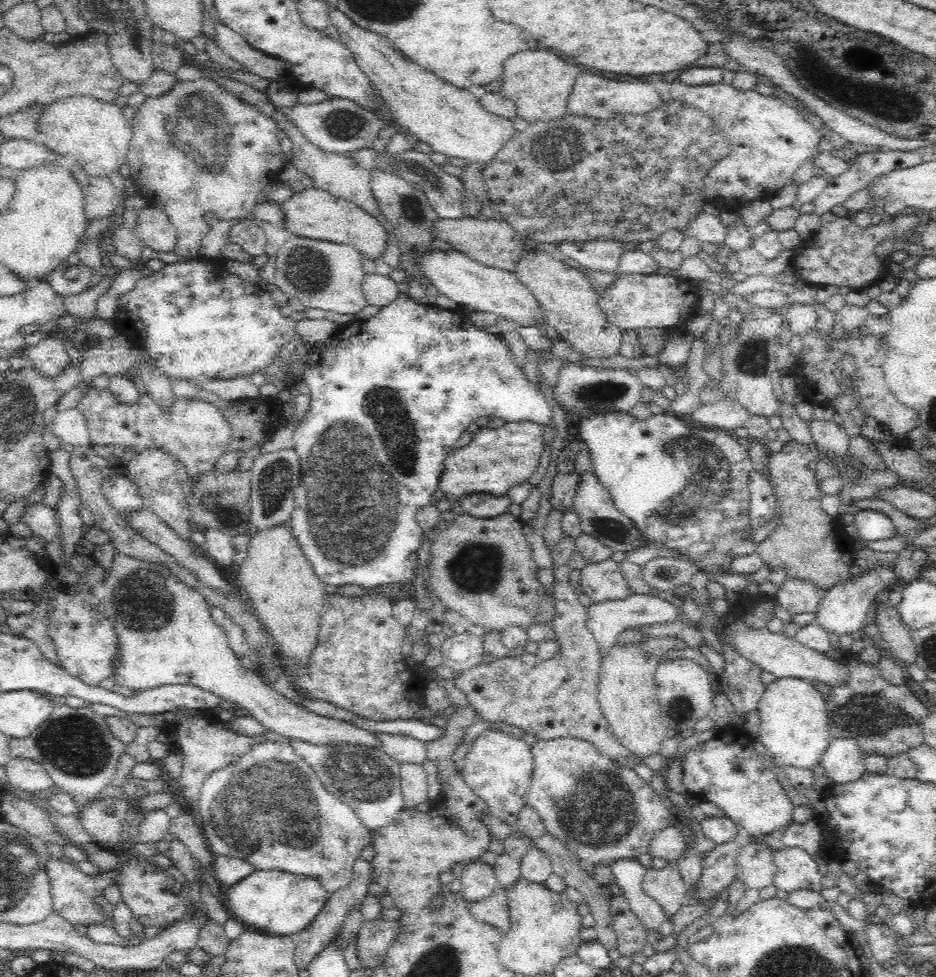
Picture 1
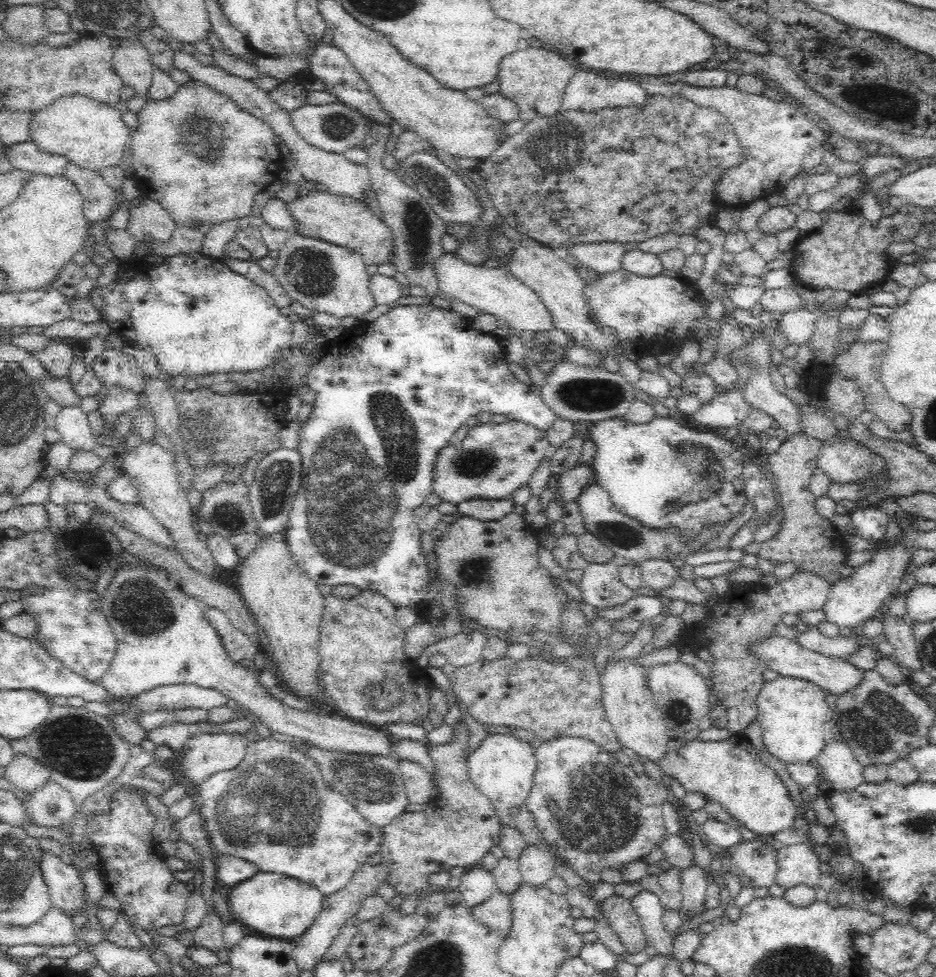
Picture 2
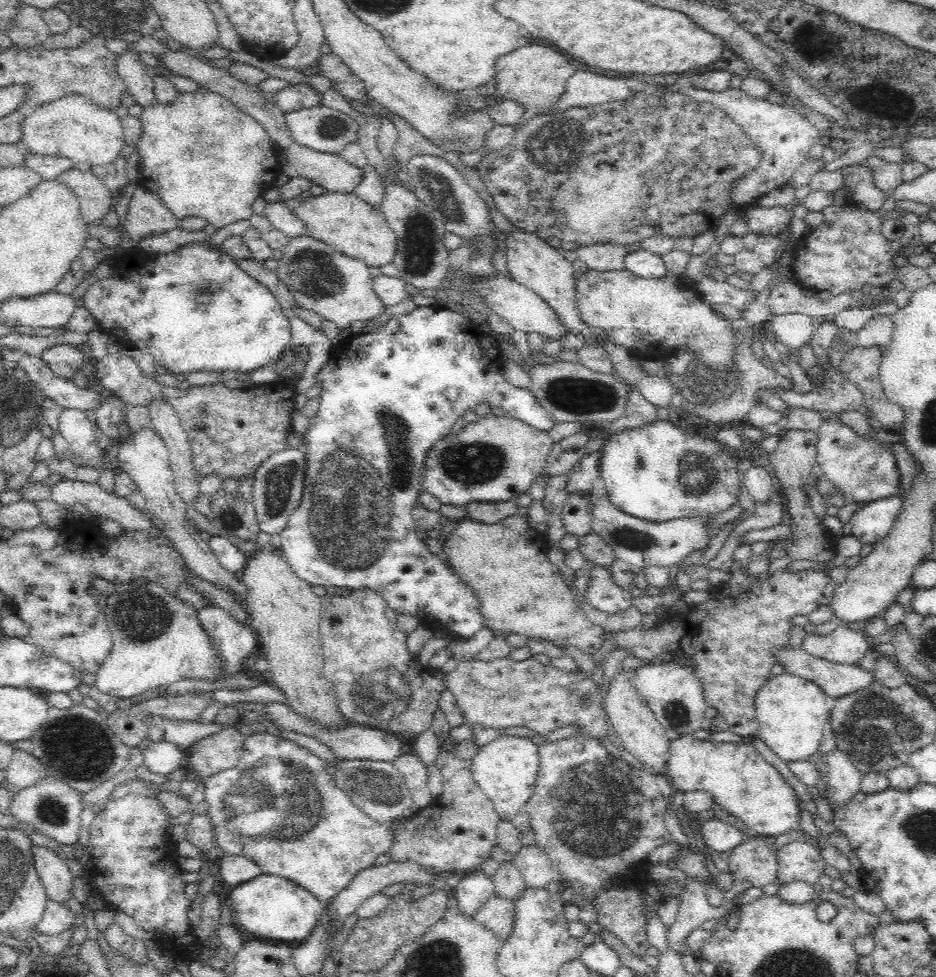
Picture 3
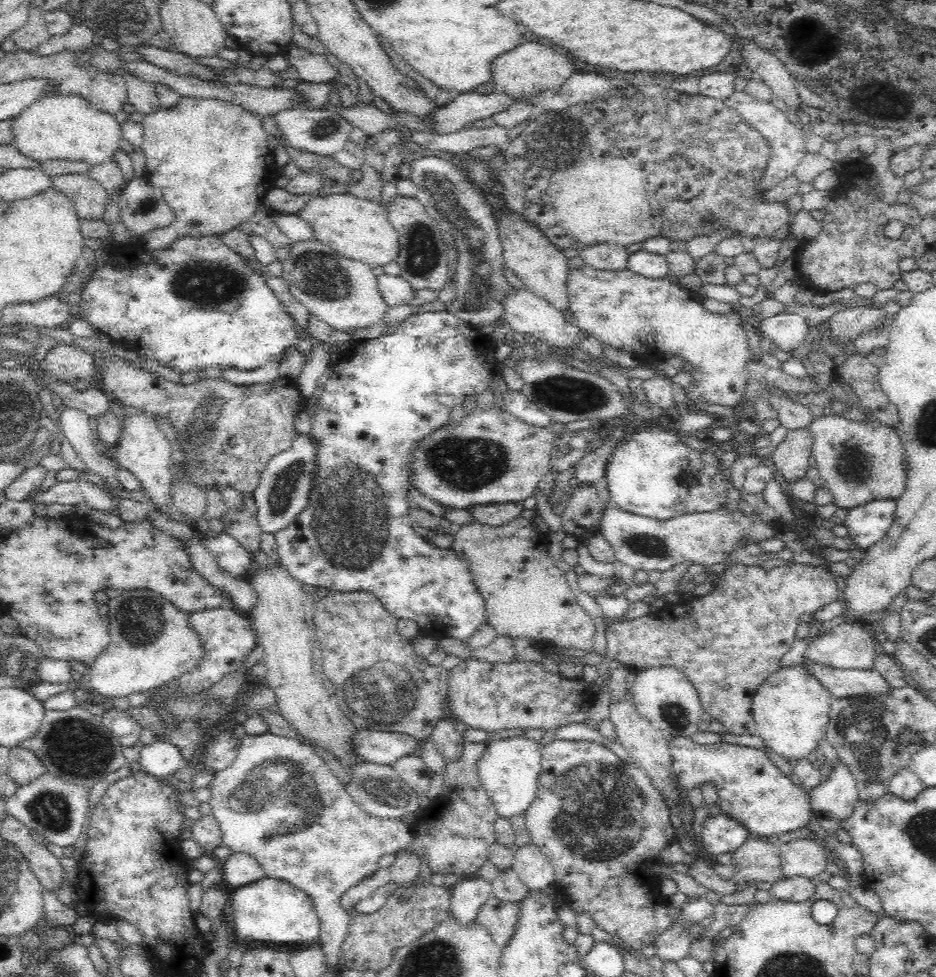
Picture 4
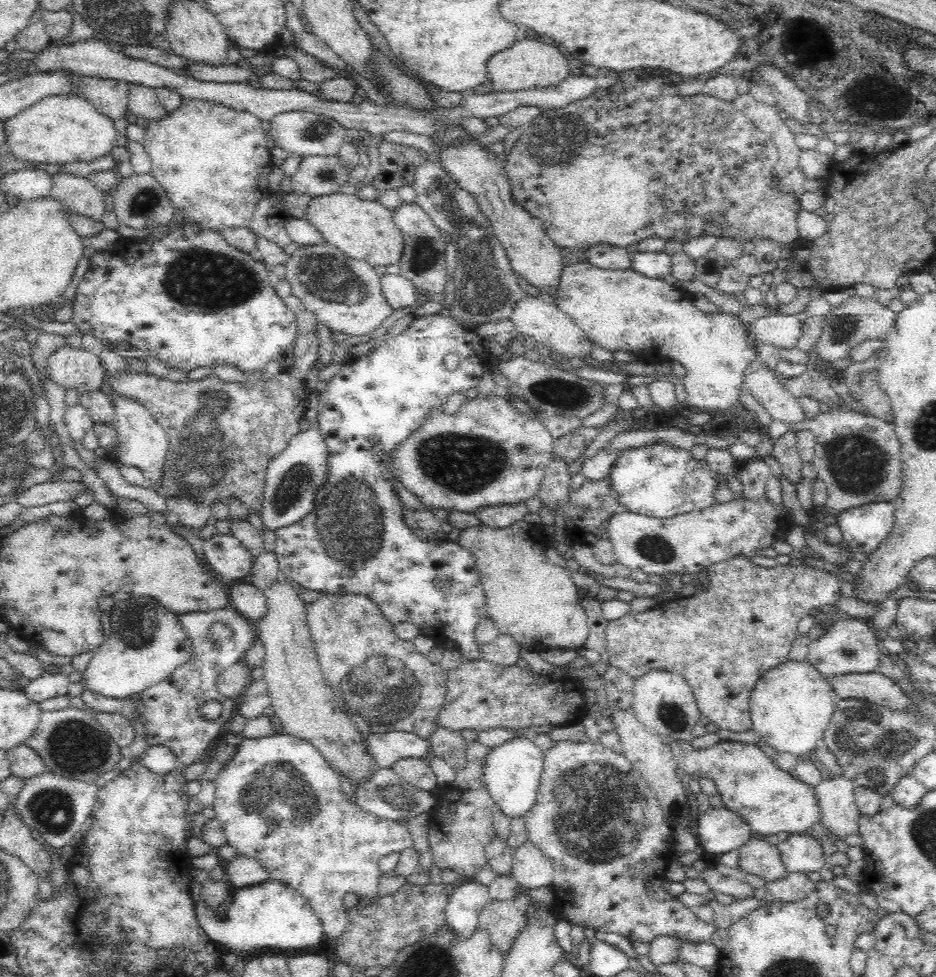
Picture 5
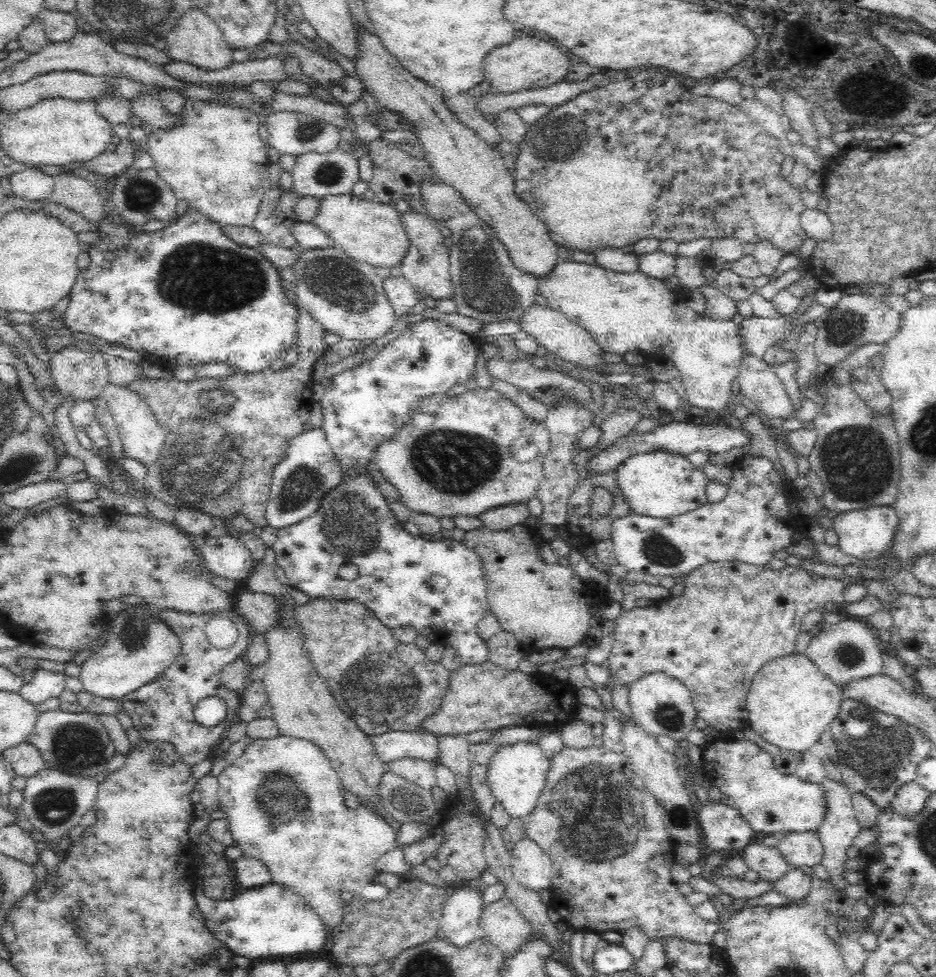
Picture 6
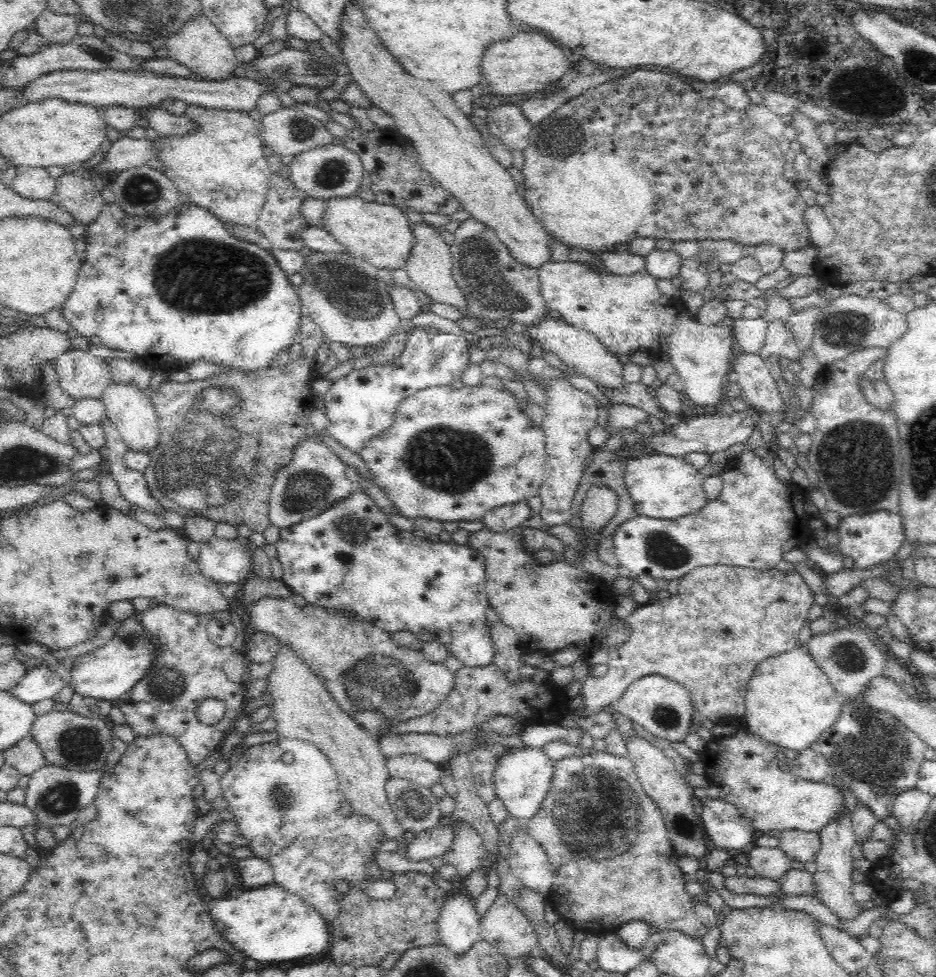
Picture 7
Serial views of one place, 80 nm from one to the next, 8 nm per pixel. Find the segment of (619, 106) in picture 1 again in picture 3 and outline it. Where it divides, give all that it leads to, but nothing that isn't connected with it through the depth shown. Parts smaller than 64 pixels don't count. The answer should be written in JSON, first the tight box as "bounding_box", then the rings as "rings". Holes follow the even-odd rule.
{"bounding_box":[555,72,636,111],"rings":[[[576,72],[558,102],[555,111],[566,111],[572,108],[590,108],[608,102],[624,102],[636,94],[625,83],[625,78],[606,78],[592,72]]]}

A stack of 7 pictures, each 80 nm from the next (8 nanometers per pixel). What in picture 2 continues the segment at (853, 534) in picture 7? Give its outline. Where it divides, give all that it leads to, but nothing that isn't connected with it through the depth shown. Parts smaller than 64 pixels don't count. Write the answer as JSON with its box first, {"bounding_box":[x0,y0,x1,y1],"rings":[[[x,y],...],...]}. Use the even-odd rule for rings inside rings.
{"bounding_box":[850,498,899,543],"rings":[[[889,498],[882,503],[882,508],[866,508],[866,510],[856,509],[850,515],[852,517],[851,526],[853,533],[862,539],[872,543],[885,540],[890,521],[893,520],[893,513],[897,513],[899,507],[894,498]]]}

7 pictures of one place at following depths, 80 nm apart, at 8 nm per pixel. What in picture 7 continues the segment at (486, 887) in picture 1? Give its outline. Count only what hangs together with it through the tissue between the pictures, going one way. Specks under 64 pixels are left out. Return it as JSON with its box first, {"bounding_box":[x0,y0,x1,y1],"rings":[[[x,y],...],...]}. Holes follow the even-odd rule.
{"bounding_box":[439,887,480,954],"rings":[[[458,887],[449,894],[439,912],[440,942],[452,952],[464,954],[474,942],[480,940],[479,920],[475,898]]]}

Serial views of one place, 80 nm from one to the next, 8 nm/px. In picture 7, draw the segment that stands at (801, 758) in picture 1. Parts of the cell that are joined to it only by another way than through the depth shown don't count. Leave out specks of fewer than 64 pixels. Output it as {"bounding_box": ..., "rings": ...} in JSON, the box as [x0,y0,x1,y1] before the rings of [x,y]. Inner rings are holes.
{"bounding_box":[745,646,841,750],"rings":[[[807,646],[766,658],[755,668],[745,694],[745,728],[767,744],[790,750],[808,749],[841,713],[838,691],[810,657]]]}

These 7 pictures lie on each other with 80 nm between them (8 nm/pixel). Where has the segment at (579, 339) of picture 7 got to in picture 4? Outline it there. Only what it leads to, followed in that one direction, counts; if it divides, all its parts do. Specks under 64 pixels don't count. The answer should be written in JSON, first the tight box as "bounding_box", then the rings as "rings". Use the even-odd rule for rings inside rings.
{"bounding_box":[500,288,581,351],"rings":[[[510,288],[508,294],[504,294],[500,316],[504,319],[504,322],[508,322],[508,326],[513,331],[522,332],[522,334],[534,334],[536,338],[548,340],[548,344],[562,346],[562,348],[567,348],[568,351],[575,346],[577,338],[581,335],[577,326],[569,324],[559,310],[556,310],[542,297],[536,296],[533,292],[524,288]]]}

